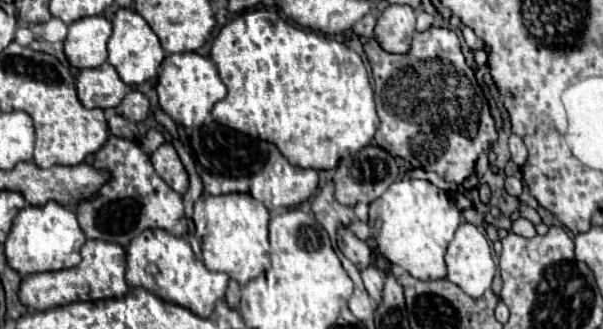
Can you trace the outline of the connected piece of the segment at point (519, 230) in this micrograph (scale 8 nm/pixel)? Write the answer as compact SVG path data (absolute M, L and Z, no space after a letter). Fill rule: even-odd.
M525 218L515 220L511 230L513 230L515 234L519 234L519 236L525 236L525 238L533 238L533 236L537 234L537 232L535 232L535 226L533 226L529 220L525 220Z

